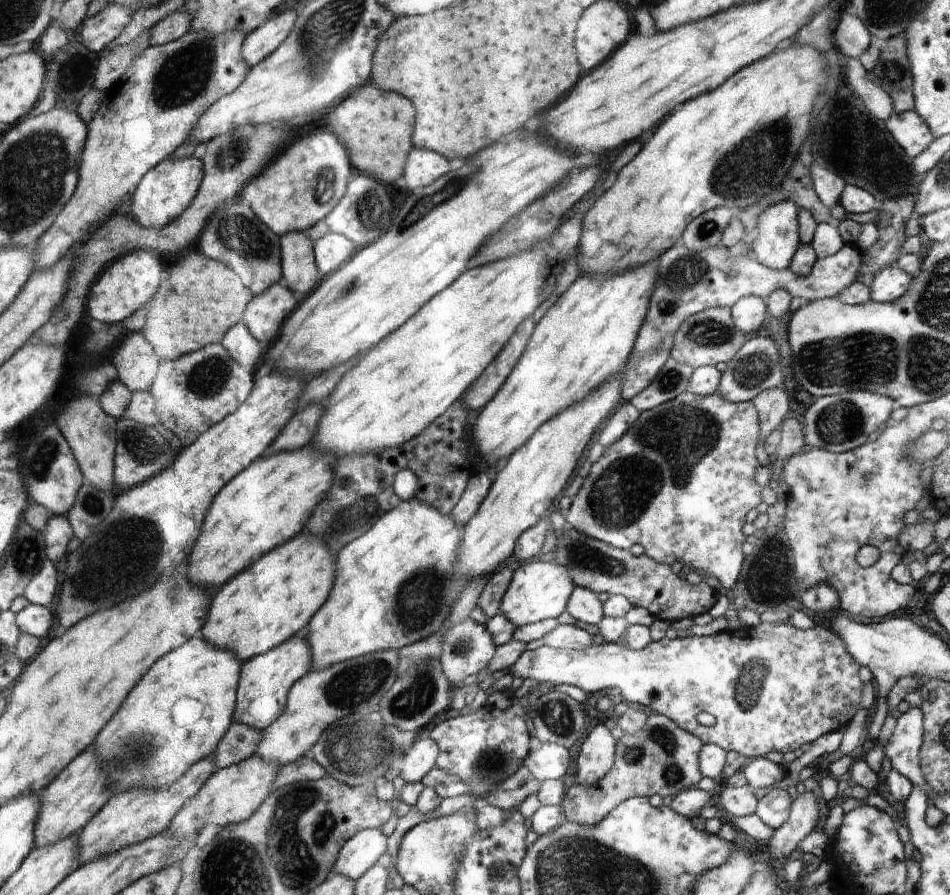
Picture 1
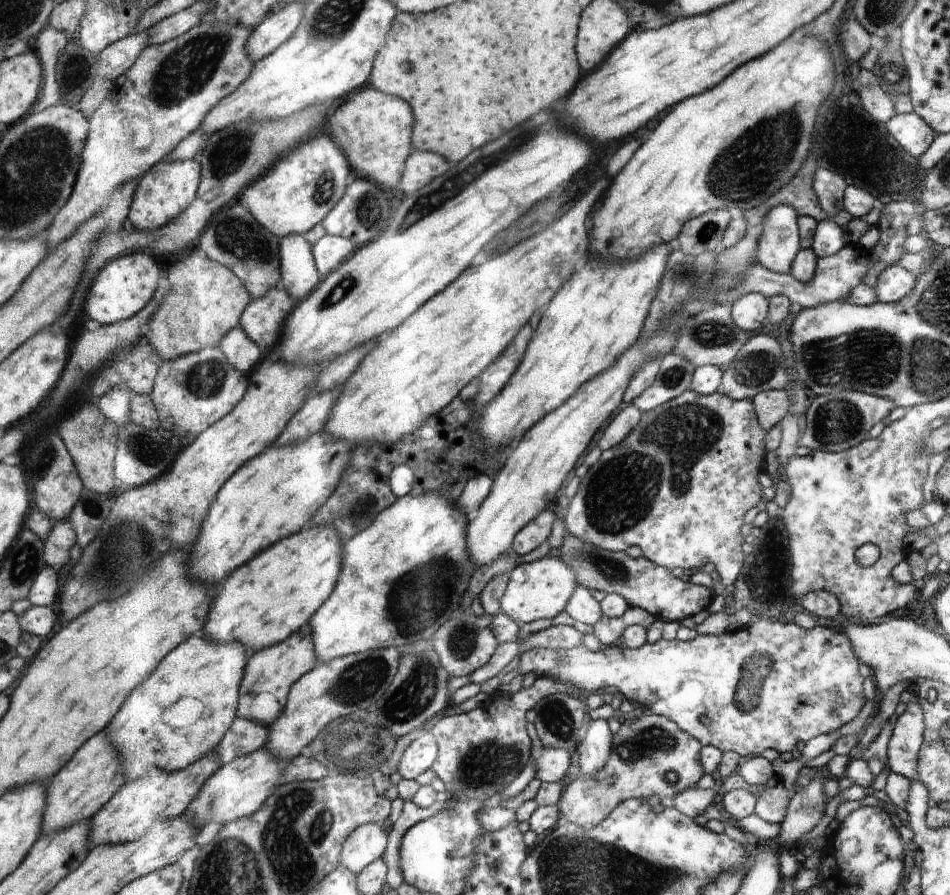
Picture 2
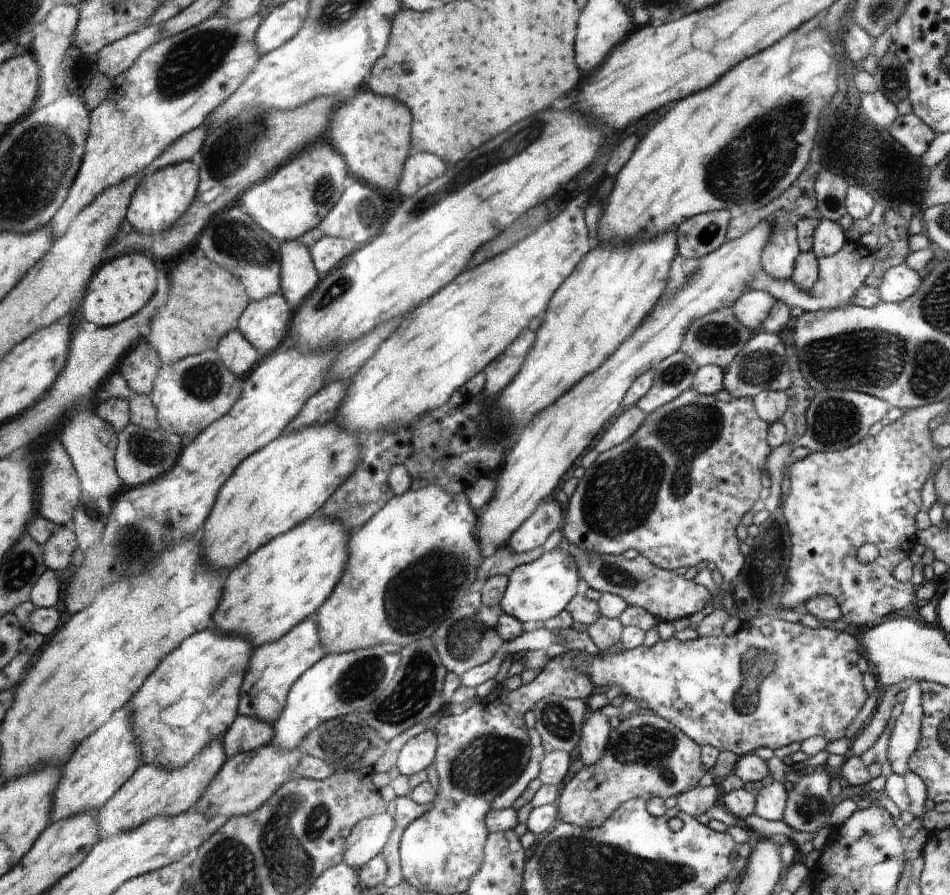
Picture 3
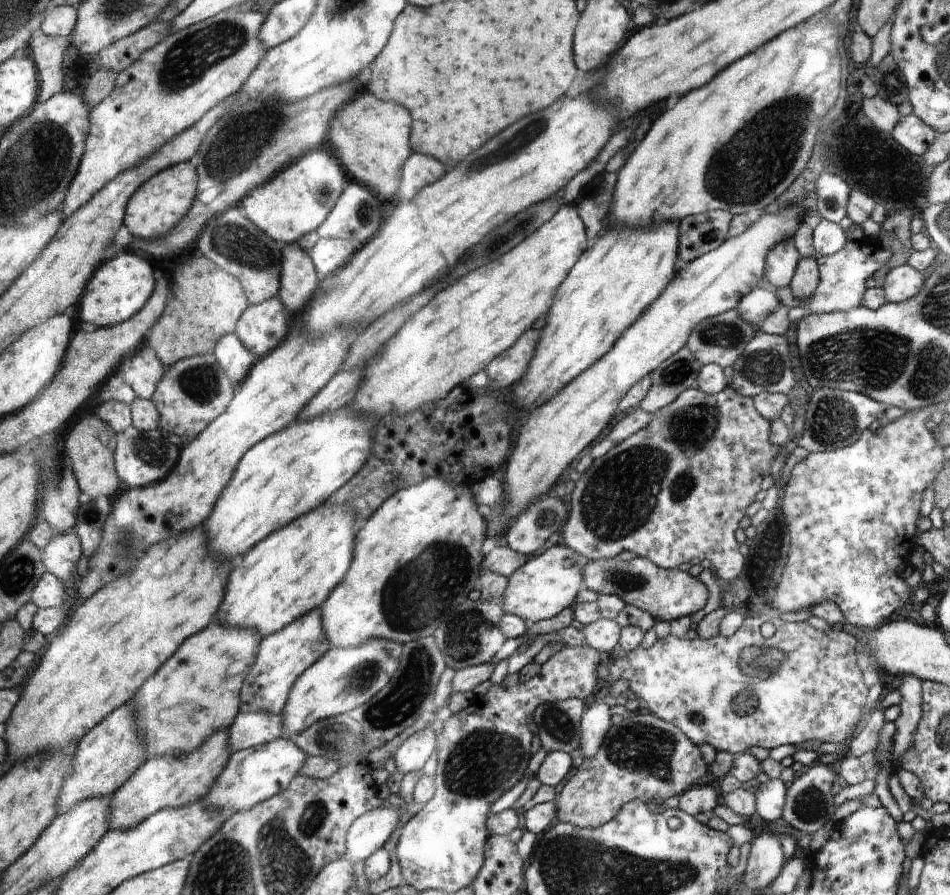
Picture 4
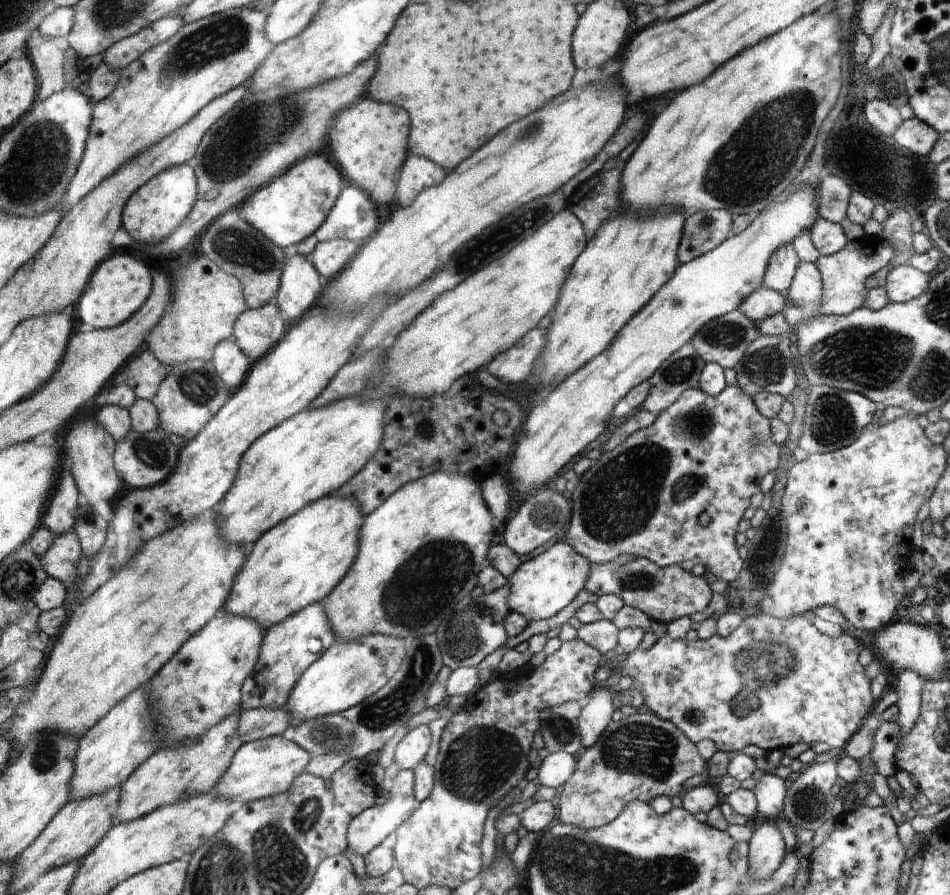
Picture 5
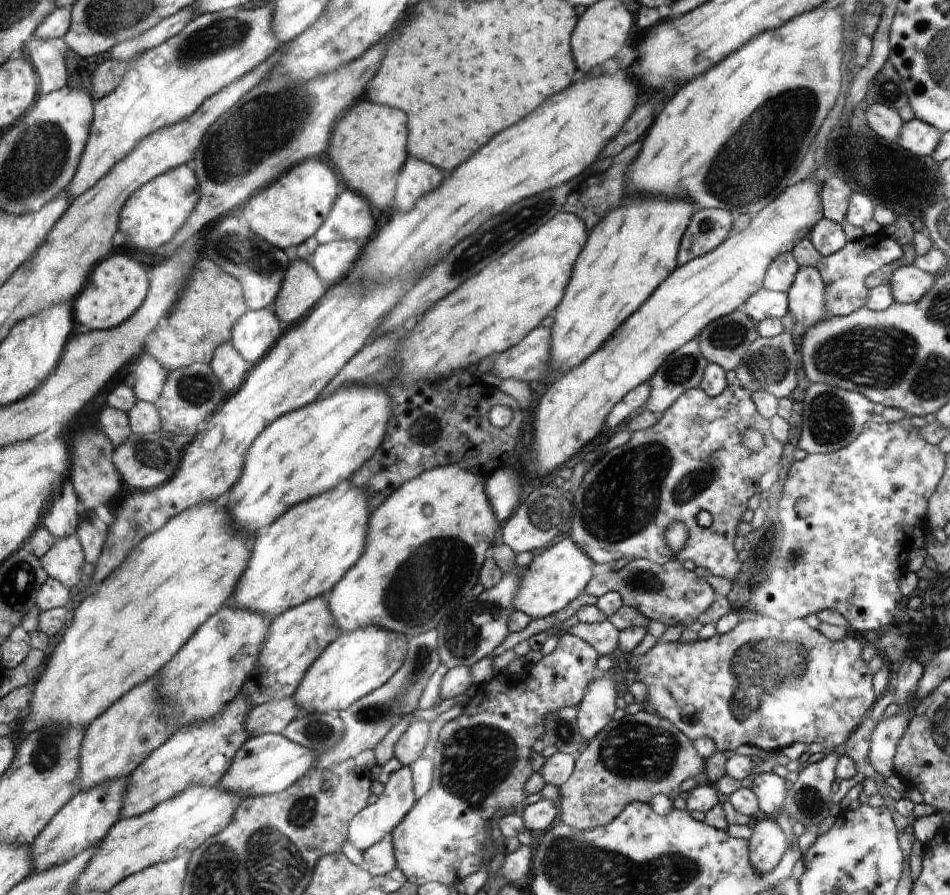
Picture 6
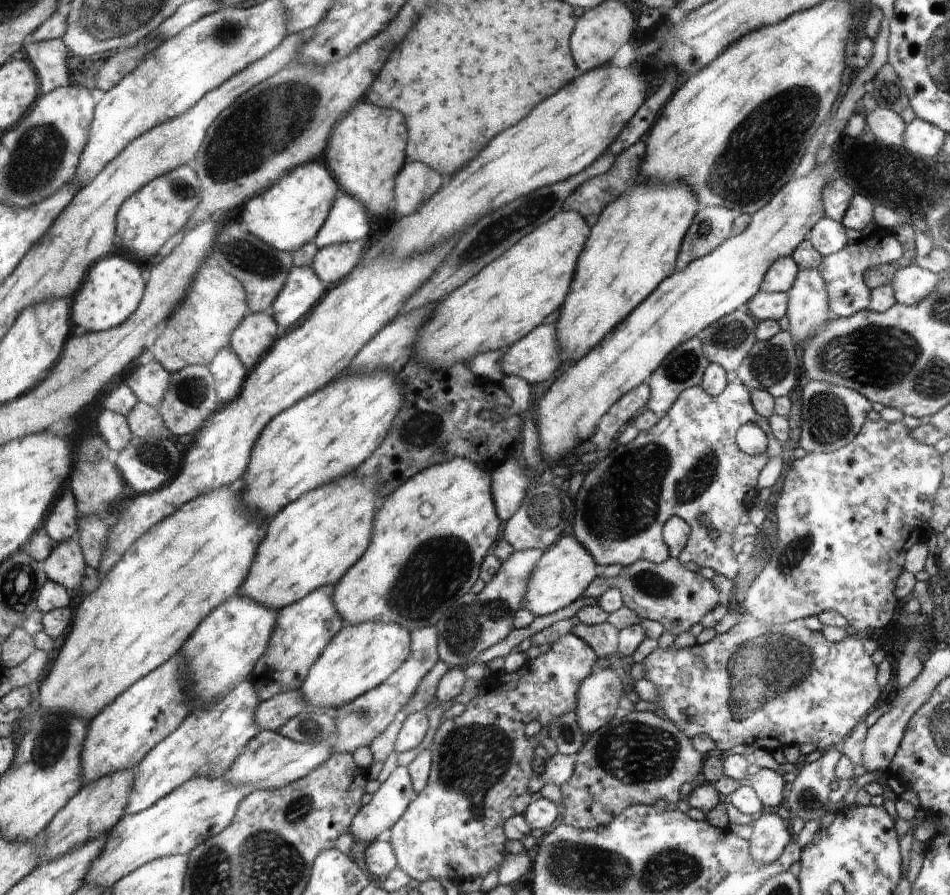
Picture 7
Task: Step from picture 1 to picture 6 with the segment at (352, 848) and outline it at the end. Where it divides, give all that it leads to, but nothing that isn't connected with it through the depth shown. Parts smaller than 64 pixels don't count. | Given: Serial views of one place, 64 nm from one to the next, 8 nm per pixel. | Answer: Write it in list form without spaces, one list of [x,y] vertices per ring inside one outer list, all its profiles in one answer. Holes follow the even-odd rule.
[[[403,766],[398,771],[392,772],[385,784],[384,792],[378,797],[376,803],[364,808],[351,822],[348,838],[360,852],[370,849],[371,846],[384,840],[386,834],[394,832],[400,821],[415,806],[414,778],[409,767]]]

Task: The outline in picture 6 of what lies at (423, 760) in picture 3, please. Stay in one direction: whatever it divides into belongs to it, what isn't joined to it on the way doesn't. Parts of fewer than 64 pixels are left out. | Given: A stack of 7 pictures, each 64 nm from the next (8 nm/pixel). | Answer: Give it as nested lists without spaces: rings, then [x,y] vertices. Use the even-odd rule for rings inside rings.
[[[414,719],[407,726],[405,733],[395,746],[395,757],[404,767],[410,766],[418,757],[429,742],[430,723],[424,719]]]

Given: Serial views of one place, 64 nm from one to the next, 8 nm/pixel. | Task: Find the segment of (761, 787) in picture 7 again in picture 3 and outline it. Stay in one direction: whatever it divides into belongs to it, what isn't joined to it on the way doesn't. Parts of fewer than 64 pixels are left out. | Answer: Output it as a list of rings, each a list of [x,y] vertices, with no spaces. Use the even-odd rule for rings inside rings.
[[[773,780],[772,784],[763,787],[755,797],[754,814],[769,821],[782,821],[787,798],[784,785]]]

